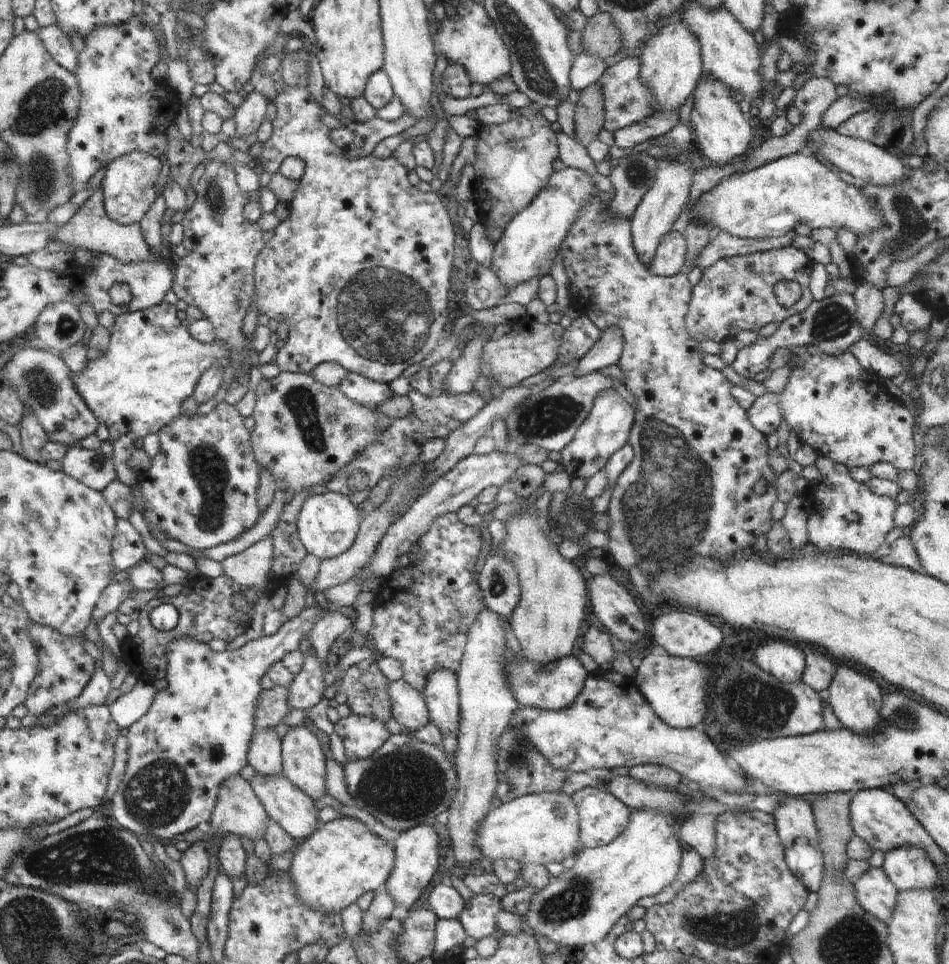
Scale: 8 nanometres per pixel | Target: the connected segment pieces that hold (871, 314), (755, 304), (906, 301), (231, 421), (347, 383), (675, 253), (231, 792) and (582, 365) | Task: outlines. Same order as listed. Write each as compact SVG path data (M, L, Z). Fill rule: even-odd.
M862 281L853 296L856 300L856 317L864 330L864 338L871 338L872 329L884 312L885 301L882 290L872 286L870 282Z
M792 246L750 255L722 258L718 262L714 262L712 266L704 268L702 278L700 278L695 286L691 286L688 313L684 316L686 334L699 345L708 340L721 344L725 340L734 339L740 332L744 332L744 330L759 331L760 328L767 324L772 324L772 322L782 323L786 318L790 318L790 316L806 310L813 300L809 288L813 265L803 251ZM781 280L797 282L802 288L800 300L790 306L790 308L780 306L774 292L774 286Z
M904 291L894 308L895 321L904 326L911 334L926 330L931 326L933 311L922 306L918 300L910 298Z
M220 402L204 416L180 415L157 433L162 450L152 458L152 466L138 482L146 508L143 518L150 533L162 530L170 538L203 551L236 540L257 524L262 514L256 496L261 472L252 454L251 434L244 427L243 419L235 406Z
M350 372L344 376L344 382L340 382L337 388L350 400L370 407L382 405L393 393L387 384Z
M677 231L668 232L660 238L654 258L647 268L656 277L672 277L684 271L686 240Z
M238 775L228 778L220 786L220 794L218 794L214 812L212 812L211 820L205 828L212 836L228 835L230 833L240 838L248 838L248 840L254 843L257 839L264 839L268 822L270 822L270 818L262 807L260 800L256 797L254 790L252 790L252 786Z
M616 326L604 330L594 347L576 364L576 370L570 378L596 373L611 365L617 365L623 349L620 330L616 330Z

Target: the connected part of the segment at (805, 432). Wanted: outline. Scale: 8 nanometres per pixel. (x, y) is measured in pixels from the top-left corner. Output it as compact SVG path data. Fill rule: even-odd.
M804 347L790 348L792 354L792 374L788 378L788 384L779 392L766 390L764 396L756 398L752 407L746 412L752 426L764 434L770 436L778 430L782 418L790 426L802 444L811 446L818 454L830 458L832 462L842 464L848 469L864 467L878 462L892 464L898 470L914 470L915 459L915 431L920 430L916 422L915 414L909 411L901 399L894 398L889 392L884 378L870 375L856 361L856 358L847 351L842 355L808 354Z

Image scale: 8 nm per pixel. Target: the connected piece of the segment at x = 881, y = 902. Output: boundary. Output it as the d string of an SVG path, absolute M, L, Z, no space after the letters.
M869 867L854 884L856 900L865 912L887 925L892 920L898 890L881 868Z

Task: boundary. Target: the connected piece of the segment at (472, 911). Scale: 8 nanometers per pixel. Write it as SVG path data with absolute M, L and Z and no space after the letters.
M474 894L468 907L457 919L466 930L466 934L474 937L476 942L485 937L498 942L502 936L506 936L496 923L496 915L504 910L501 901L490 894Z

